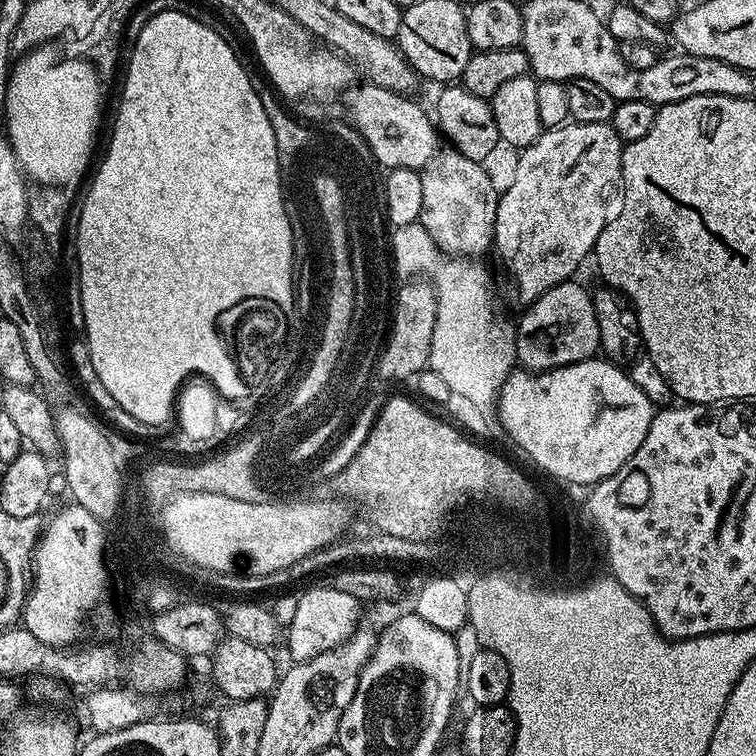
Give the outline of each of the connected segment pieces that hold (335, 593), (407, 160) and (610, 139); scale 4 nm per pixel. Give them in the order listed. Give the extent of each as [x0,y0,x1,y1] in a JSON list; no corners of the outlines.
[[286,586,361,662],[343,82,438,170],[493,122,625,306]]

